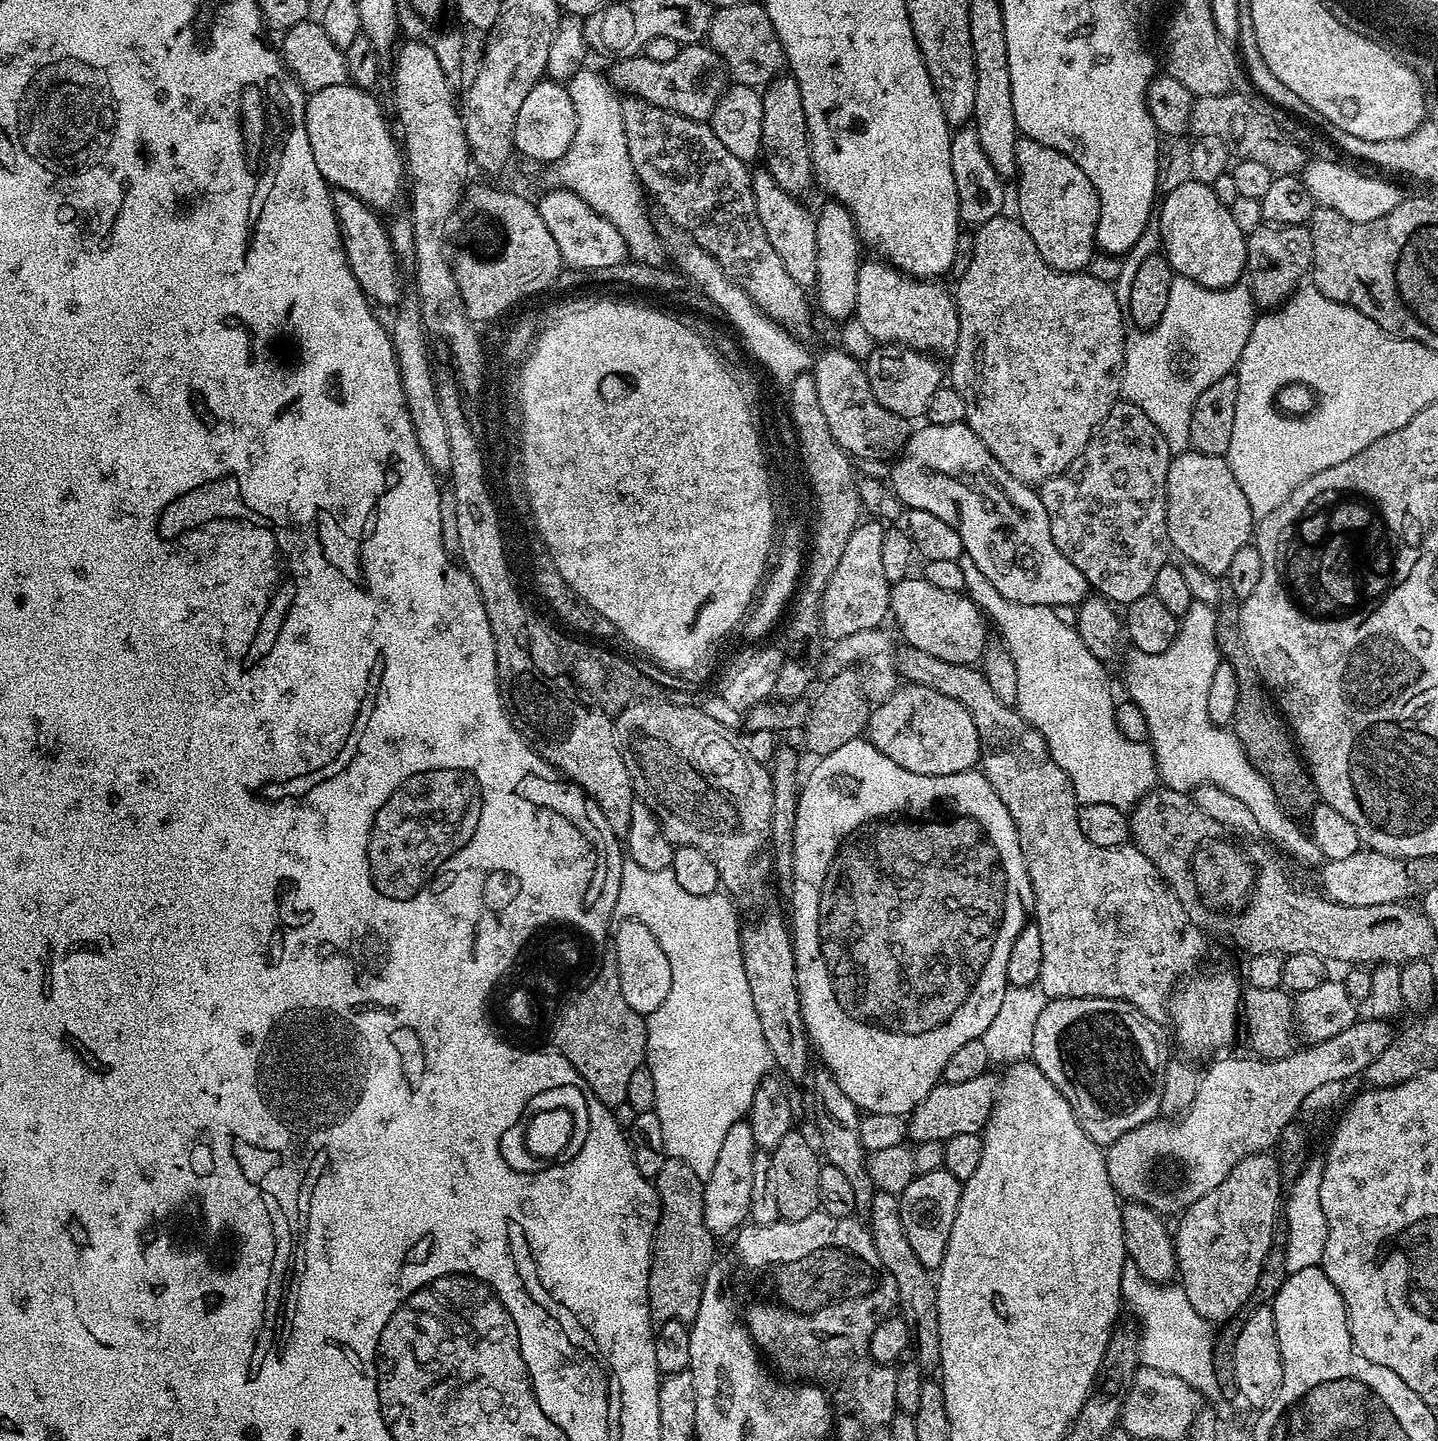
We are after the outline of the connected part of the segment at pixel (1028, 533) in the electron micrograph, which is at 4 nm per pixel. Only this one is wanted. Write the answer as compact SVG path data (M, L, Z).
M925 423L923 427L913 431L904 451L891 465L890 487L897 499L909 509L930 510L930 514L942 518L942 522L950 522L962 538L964 555L974 558L978 570L982 570L990 586L994 586L1002 598L1057 610L1063 609L1063 604L1080 605L1089 595L1088 583L1086 578L1082 578L1082 570L1078 570L1078 566L1074 566L1074 562L1054 546L1054 538L1050 538L1050 518L1046 518L1046 506L1042 506L1039 491L1009 474L996 461L994 454L982 446L982 438L978 438L967 423L954 426Z

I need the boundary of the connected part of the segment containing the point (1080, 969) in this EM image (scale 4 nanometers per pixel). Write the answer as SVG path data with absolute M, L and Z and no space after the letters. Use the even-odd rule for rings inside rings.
M905 644L897 649L895 657L897 675L903 681L930 686L934 690L938 690L940 694L946 694L947 697L962 702L962 706L966 706L970 710L970 714L974 718L974 726L978 726L982 771L985 778L990 782L990 786L994 786L998 798L1002 798L1006 810L1010 810L1010 818L1018 830L1018 842L1022 846L1022 858L1028 871L1030 900L1031 903L1032 900L1036 903L1034 922L1038 926L1038 934L1042 934L1042 970L1040 971L1038 986L1044 992L1044 995L1049 1000L1061 1000L1062 998L1106 998L1107 1000L1121 1000L1137 1008L1144 1015L1145 1020L1151 1022L1153 1025L1159 1026L1163 1020L1165 1023L1170 1016L1170 997L1173 995L1177 985L1181 983L1180 976L1185 975L1184 977L1187 977L1193 971L1191 968L1199 962L1200 955L1204 952L1205 937L1192 926L1186 927L1185 932L1180 932L1179 926L1175 924L1172 918L1171 910L1168 909L1168 898L1170 902L1170 896L1166 891L1164 879L1158 874L1154 862L1150 862L1150 858L1146 858L1146 854L1142 854L1142 850L1138 850L1136 845L1131 842L1121 844L1119 848L1094 846L1094 842L1090 842L1086 838L1086 834L1082 834L1082 830L1078 830L1078 810L1080 809L1080 804L1074 794L1074 786L1070 782L1068 775L1062 770L1062 766L1058 766L1058 762L1052 760L1047 742L1038 734L1028 734L1032 736L996 736L999 734L1000 728L1004 728L1008 724L1009 709L1002 702L998 702L997 696L990 691L990 686L987 684L984 673L979 667L944 662L942 659L935 658L934 655L930 655L924 650L919 650L917 647L910 647Z

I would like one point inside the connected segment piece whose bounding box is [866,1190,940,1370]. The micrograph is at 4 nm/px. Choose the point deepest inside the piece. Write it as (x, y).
(917, 1303)

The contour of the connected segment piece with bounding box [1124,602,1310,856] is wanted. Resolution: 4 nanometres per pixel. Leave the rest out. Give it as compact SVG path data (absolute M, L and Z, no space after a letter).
M1193 603L1179 621L1170 650L1162 654L1129 651L1124 664L1124 688L1127 699L1133 700L1146 714L1148 740L1156 758L1159 783L1179 792L1186 785L1213 784L1238 798L1250 809L1260 832L1277 840L1294 855L1300 856L1310 840L1297 821L1283 808L1266 778L1249 762L1238 738L1227 727L1210 722L1206 710L1206 693L1214 679L1214 670L1222 662L1216 645L1216 610L1210 604Z

